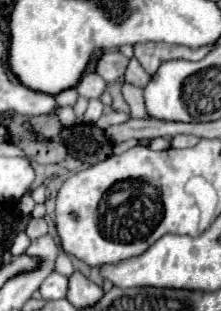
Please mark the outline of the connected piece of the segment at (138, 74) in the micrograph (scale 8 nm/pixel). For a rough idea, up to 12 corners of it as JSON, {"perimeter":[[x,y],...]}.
{"perimeter":[[130,58],[124,78],[142,86],[150,76],[136,58]]}

